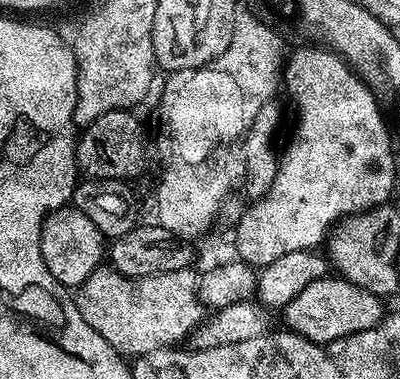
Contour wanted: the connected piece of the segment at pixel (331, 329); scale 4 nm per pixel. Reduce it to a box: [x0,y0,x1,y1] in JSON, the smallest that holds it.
[280,275,384,343]

